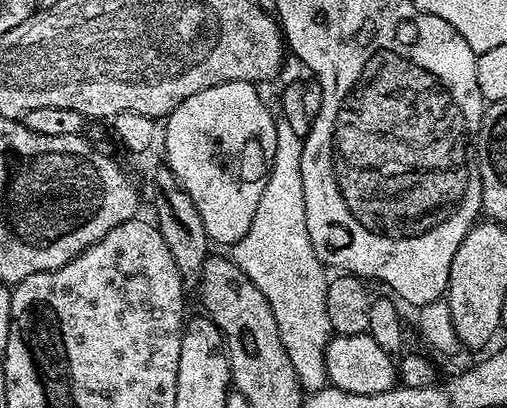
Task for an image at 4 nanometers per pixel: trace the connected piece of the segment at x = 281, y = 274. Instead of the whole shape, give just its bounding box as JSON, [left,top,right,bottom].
[230,120,333,391]

